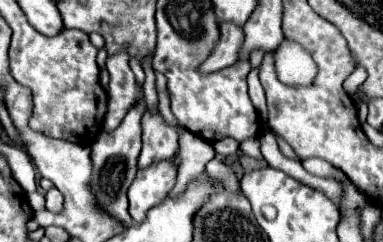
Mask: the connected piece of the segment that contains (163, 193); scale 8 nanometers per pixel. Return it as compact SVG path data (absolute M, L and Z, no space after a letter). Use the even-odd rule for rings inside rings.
M168 162L152 164L146 170L140 170L136 174L136 180L128 188L128 200L130 200L130 216L136 224L146 220L146 212L158 204L164 202L168 192L176 184L176 166Z

